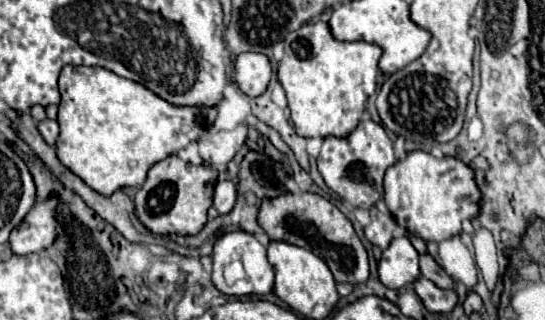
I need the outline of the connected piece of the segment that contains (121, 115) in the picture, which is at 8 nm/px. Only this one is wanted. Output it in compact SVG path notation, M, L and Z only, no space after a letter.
M65 66L59 76L59 140L55 144L57 158L63 166L67 166L73 174L77 174L89 188L103 196L111 196L121 188L139 188L145 178L147 170L157 164L159 160L167 158L169 154L179 152L191 140L197 140L207 126L213 122L217 108L197 108L197 106L173 106L163 98L149 92L145 86L125 80L105 68L93 66Z

